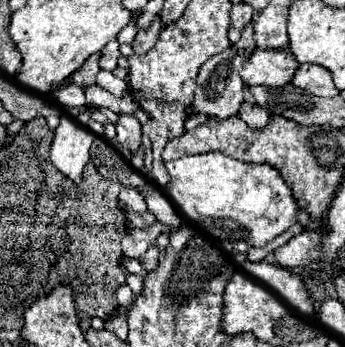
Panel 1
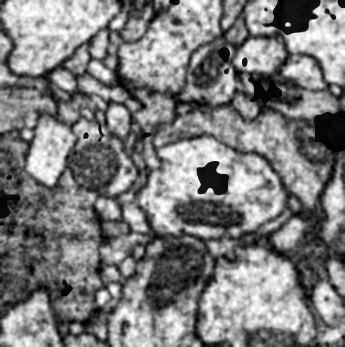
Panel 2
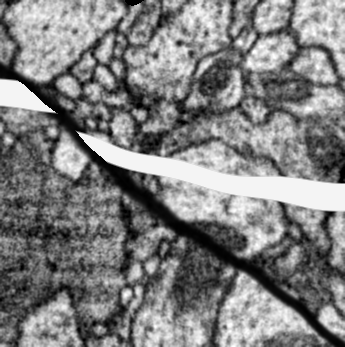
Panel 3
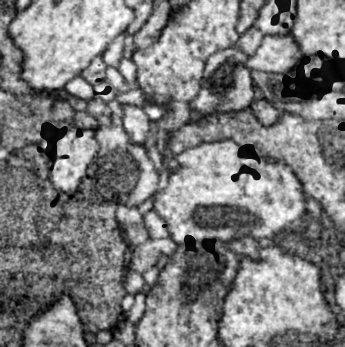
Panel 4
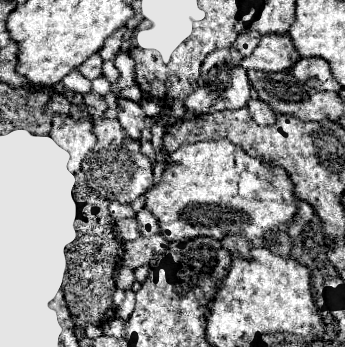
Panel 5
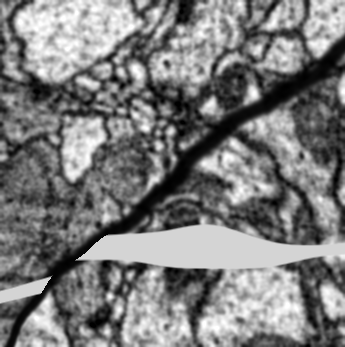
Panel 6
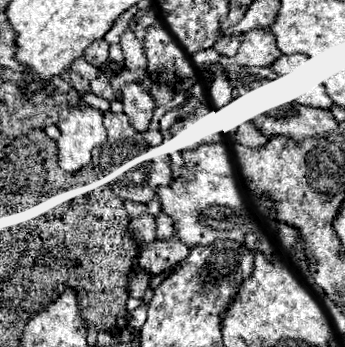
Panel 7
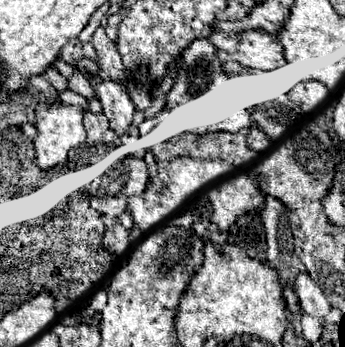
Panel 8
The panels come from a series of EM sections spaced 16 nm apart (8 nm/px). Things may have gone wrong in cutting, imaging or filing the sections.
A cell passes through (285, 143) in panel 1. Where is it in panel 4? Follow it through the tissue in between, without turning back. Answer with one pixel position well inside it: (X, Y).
(324, 153)

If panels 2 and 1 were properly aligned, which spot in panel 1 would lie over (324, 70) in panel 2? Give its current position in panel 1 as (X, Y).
(334, 78)

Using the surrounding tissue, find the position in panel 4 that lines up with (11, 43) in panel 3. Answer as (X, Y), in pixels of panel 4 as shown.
(20, 51)

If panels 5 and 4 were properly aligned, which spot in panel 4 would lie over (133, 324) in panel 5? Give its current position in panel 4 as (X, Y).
(143, 328)

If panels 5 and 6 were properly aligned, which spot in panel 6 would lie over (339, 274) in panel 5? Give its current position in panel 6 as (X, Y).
(334, 276)

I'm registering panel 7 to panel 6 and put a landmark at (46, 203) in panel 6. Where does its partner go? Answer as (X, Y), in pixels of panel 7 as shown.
(39, 190)

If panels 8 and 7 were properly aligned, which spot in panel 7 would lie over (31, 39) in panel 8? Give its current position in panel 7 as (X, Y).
(50, 42)

